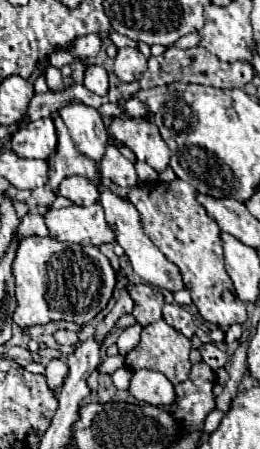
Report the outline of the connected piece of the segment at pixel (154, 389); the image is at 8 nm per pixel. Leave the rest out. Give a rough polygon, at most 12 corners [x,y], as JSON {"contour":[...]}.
{"contour":[[132,371],[130,395],[172,405],[174,385],[158,371]]}

